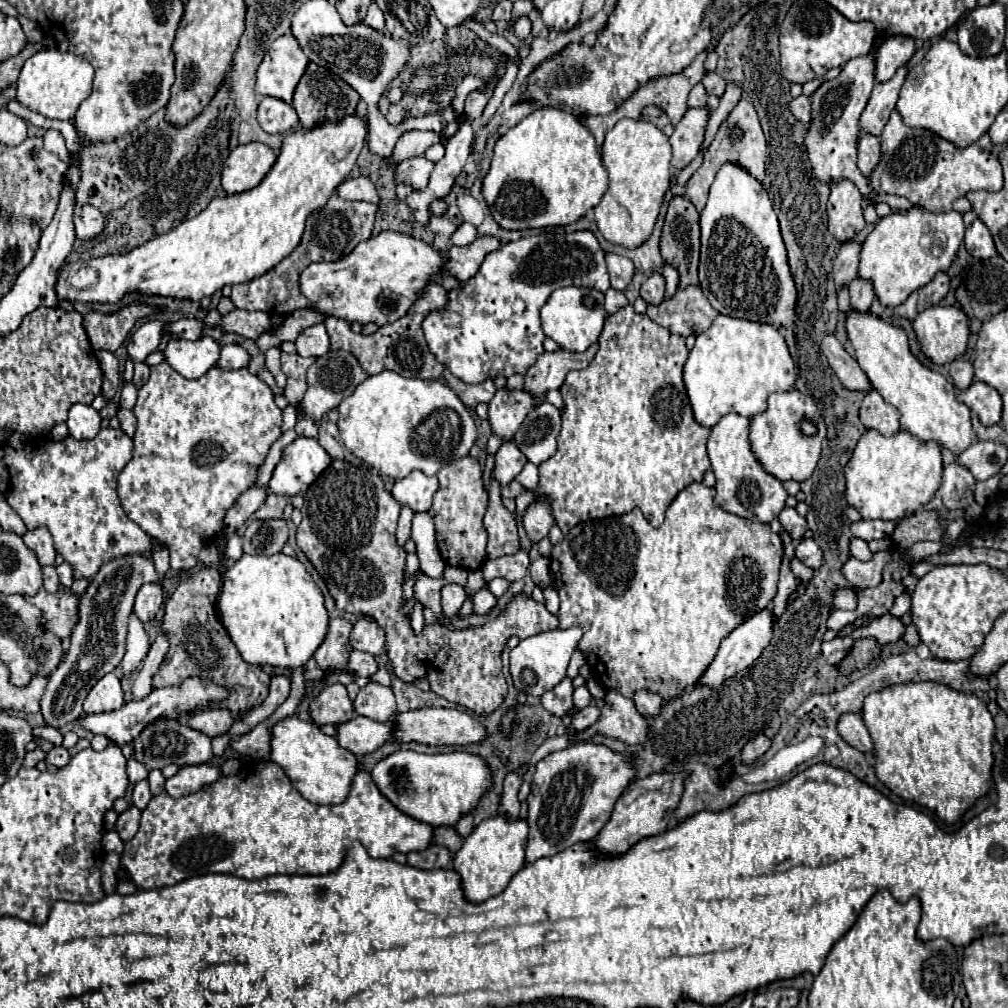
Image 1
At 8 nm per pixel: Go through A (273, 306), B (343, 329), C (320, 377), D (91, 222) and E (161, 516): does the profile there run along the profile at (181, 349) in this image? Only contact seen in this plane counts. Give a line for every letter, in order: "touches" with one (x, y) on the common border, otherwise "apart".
A: apart
B: apart
C: apart
D: apart
E: touches (183, 375)

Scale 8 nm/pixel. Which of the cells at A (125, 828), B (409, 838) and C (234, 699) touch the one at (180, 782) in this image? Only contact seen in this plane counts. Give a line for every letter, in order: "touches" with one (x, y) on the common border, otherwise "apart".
A: apart
B: touches (192, 792)
C: apart

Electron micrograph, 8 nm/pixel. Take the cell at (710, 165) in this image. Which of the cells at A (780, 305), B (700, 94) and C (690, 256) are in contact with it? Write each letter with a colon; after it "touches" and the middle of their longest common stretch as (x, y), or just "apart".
A: touches (718, 172)
B: apart
C: touches (691, 202)

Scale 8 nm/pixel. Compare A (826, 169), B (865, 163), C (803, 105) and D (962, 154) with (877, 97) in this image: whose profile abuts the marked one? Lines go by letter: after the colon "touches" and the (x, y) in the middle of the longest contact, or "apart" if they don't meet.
A: touches (864, 109)
B: touches (871, 134)
C: apart
D: touches (886, 122)

